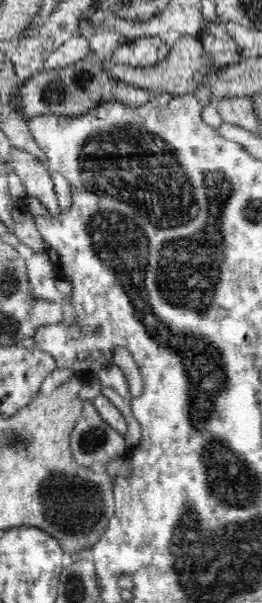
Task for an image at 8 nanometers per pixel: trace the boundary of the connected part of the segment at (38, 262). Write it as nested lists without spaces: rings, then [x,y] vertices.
[[[47,250],[36,253],[27,263],[27,276],[31,284],[31,294],[37,299],[62,303],[66,295],[60,293],[55,286],[56,268],[50,261]]]

